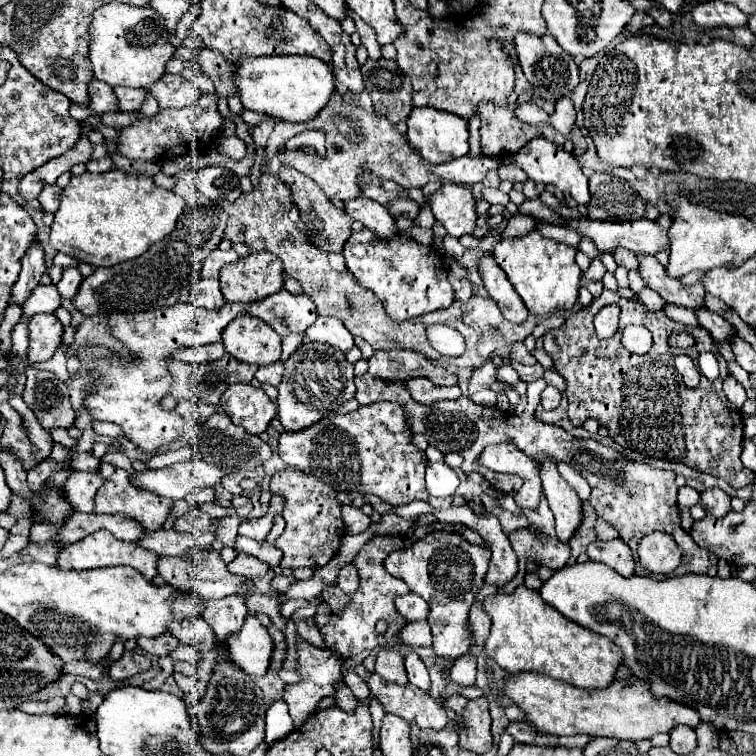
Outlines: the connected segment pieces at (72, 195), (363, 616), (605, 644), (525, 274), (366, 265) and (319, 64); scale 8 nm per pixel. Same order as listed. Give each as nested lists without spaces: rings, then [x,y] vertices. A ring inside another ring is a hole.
[[[110,170],[104,174],[84,172],[80,176],[72,176],[70,184],[62,190],[60,208],[54,214],[54,222],[50,226],[50,244],[58,252],[70,254],[76,260],[86,262],[94,268],[116,266],[124,260],[138,258],[140,254],[148,252],[152,244],[164,240],[174,230],[176,220],[182,214],[182,208],[184,200],[178,194],[174,194],[172,190],[158,188],[148,176],[142,174],[126,176],[120,170]]]
[[[378,534],[374,536],[370,542],[366,542],[362,546],[362,550],[354,556],[352,564],[358,570],[360,576],[360,588],[350,594],[348,604],[334,612],[330,616],[330,622],[324,624],[320,628],[320,634],[326,642],[328,648],[332,648],[334,652],[342,654],[342,656],[352,656],[352,654],[360,654],[362,650],[372,650],[376,646],[380,648],[392,648],[394,644],[400,644],[400,628],[406,624],[406,620],[396,612],[394,608],[394,596],[398,594],[406,594],[410,592],[406,582],[400,578],[390,576],[384,570],[384,558],[392,552],[392,550],[404,550],[408,548],[410,538],[406,536],[386,536],[386,534]],[[380,622],[384,624],[384,630],[380,626]],[[394,622],[396,622],[396,634],[394,634]]]
[[[522,584],[512,594],[492,594],[488,598],[484,598],[482,608],[492,618],[492,630],[484,644],[484,650],[508,674],[518,674],[520,670],[530,670],[530,672],[540,672],[540,674],[552,676],[556,680],[564,680],[576,688],[606,688],[614,680],[616,668],[622,664],[622,652],[610,638],[600,636],[600,634],[568,620],[556,608],[550,608],[540,598],[540,590],[534,590],[534,588],[528,588]]]
[[[536,230],[532,234],[520,238],[504,238],[500,240],[492,256],[496,264],[506,272],[514,290],[520,294],[522,302],[534,316],[550,316],[554,312],[570,312],[578,300],[582,270],[576,264],[576,248],[548,240],[540,236]]]
[[[364,228],[348,238],[342,254],[348,270],[356,276],[360,286],[374,290],[384,304],[386,314],[396,322],[448,308],[454,302],[454,290],[446,280],[448,268],[442,256],[436,252],[436,248],[424,246],[406,234],[396,234],[390,240],[382,240]]]
[[[258,56],[242,58],[236,86],[246,110],[268,114],[286,122],[308,122],[328,104],[336,92],[336,78],[330,66],[312,56]]]

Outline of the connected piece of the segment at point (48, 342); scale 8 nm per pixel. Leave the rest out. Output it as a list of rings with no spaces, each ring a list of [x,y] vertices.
[[[36,314],[30,320],[30,346],[28,346],[28,364],[38,364],[48,360],[62,342],[64,328],[54,314]]]

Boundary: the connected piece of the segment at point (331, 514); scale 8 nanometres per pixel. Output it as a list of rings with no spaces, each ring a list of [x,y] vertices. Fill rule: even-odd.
[[[292,468],[274,474],[270,480],[270,490],[272,494],[280,494],[286,500],[282,512],[286,520],[286,528],[282,536],[276,540],[276,546],[284,552],[280,566],[282,568],[324,566],[340,550],[344,536],[344,522],[342,522],[340,500],[336,498],[336,492],[326,482],[320,482],[320,478],[312,474],[300,474],[300,470],[292,470]]]

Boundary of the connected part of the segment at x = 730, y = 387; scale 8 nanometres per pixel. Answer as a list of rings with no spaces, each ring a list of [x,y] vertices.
[[[732,374],[724,380],[724,394],[726,394],[726,398],[728,398],[736,408],[742,408],[744,400],[746,400],[746,390],[744,390],[744,386],[742,386]]]

